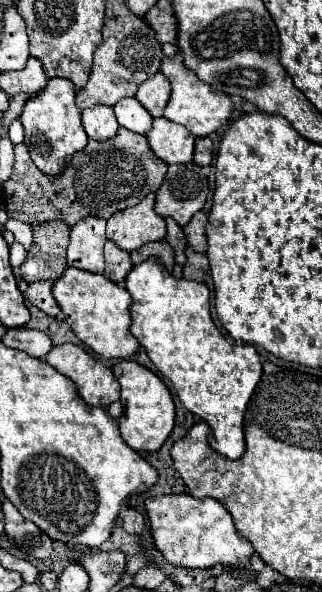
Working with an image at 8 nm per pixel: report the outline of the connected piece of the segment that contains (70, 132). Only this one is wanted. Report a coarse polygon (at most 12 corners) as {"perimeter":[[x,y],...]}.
{"perimeter":[[49,78],[21,124],[35,166],[57,176],[89,140],[75,86]]}

